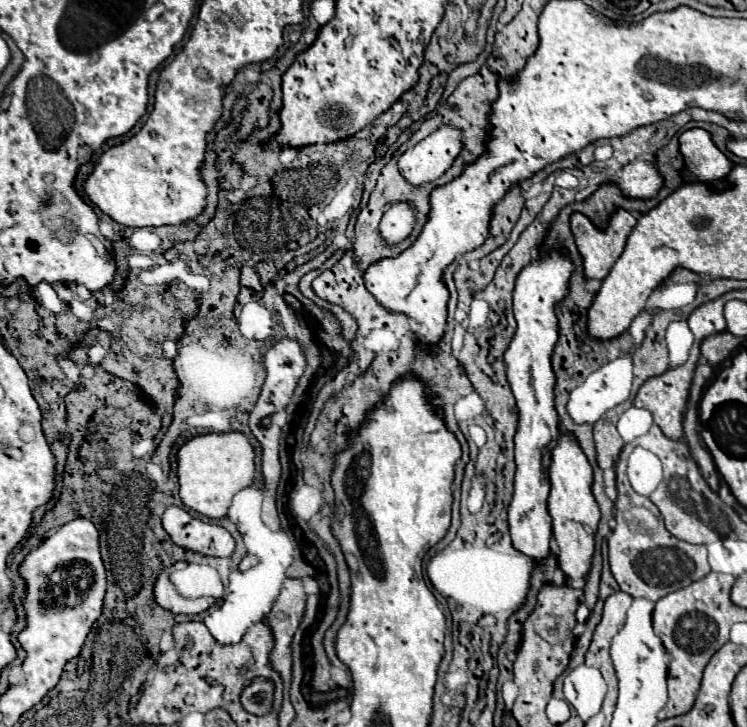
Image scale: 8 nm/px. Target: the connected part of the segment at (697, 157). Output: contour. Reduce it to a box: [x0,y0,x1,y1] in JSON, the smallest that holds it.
[681,128,731,188]

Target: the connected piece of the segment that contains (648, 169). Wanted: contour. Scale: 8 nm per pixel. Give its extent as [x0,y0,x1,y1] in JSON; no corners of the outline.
[615,160,665,200]

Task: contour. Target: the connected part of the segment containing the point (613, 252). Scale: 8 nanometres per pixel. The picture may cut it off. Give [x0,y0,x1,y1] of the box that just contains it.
[571,210,637,278]

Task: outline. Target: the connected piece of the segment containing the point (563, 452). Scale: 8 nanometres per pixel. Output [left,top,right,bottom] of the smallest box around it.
[549,432,599,582]

